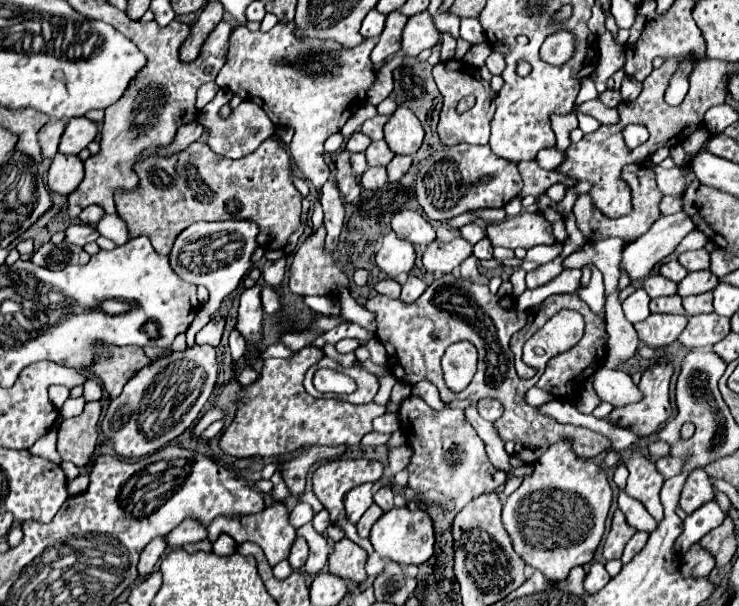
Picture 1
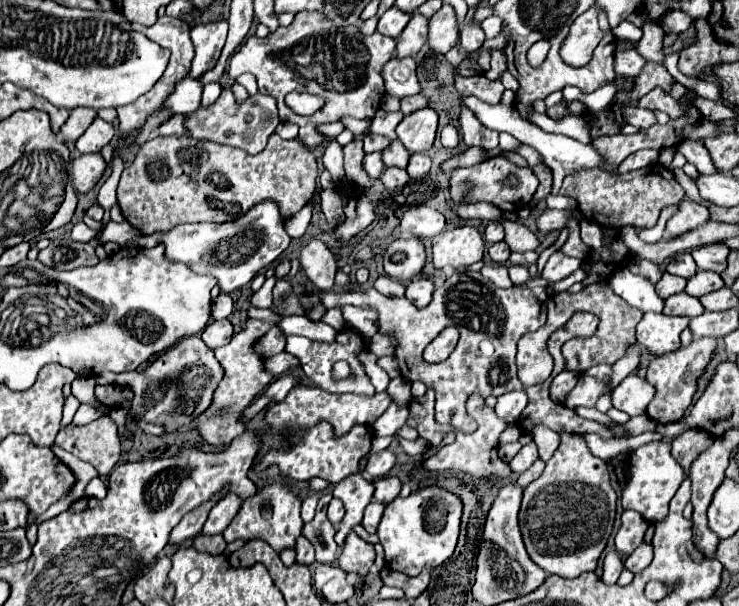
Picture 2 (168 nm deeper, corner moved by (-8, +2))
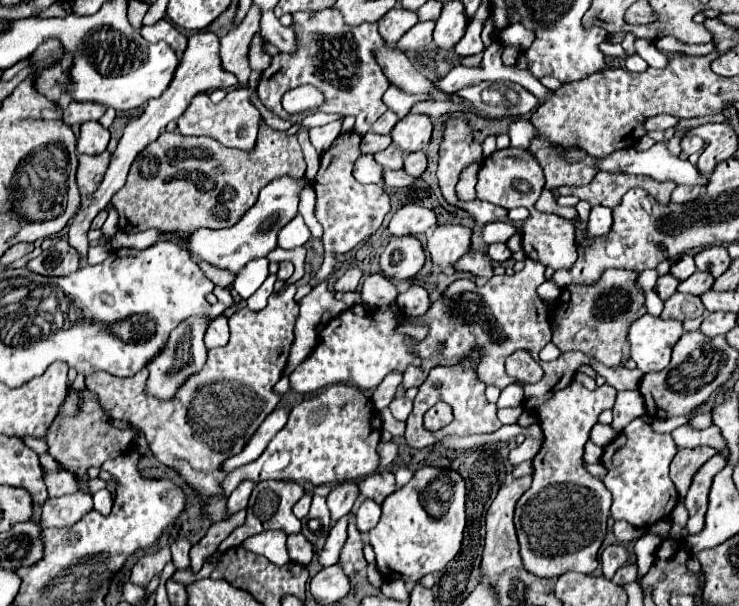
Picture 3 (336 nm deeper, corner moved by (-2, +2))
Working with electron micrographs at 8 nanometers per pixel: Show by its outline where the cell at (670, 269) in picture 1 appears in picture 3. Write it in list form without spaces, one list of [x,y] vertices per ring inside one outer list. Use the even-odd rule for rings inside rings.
[[[683,254],[681,258],[677,258],[673,264],[671,264],[671,274],[679,280],[685,280],[689,278],[693,272],[695,272],[695,262],[693,262],[693,256],[691,254]]]

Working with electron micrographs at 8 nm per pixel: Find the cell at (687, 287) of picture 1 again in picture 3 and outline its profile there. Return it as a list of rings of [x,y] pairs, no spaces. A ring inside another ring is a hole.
[[[695,272],[693,276],[689,276],[687,280],[679,282],[679,292],[685,292],[685,294],[693,294],[693,296],[701,296],[705,294],[707,290],[713,288],[713,282],[715,278],[709,274],[709,272]]]

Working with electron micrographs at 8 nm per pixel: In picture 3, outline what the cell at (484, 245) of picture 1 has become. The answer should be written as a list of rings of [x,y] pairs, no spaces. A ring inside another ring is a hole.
[[[491,244],[489,246],[489,258],[495,260],[495,262],[505,262],[511,258],[511,250],[505,246],[505,244]]]

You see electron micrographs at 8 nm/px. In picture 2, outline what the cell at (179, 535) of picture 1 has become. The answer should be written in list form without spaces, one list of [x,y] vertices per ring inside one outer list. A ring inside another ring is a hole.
[[[227,494],[223,500],[219,500],[215,508],[209,512],[209,518],[203,526],[203,534],[221,534],[231,524],[241,504],[243,504],[243,498],[239,498],[237,494]]]

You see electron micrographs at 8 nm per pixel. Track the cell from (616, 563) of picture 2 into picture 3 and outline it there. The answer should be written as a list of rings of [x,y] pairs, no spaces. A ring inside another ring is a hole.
[[[613,544],[613,546],[607,546],[601,554],[601,566],[603,566],[603,576],[607,580],[613,578],[613,574],[625,566],[629,562],[629,552],[625,546],[621,544]]]

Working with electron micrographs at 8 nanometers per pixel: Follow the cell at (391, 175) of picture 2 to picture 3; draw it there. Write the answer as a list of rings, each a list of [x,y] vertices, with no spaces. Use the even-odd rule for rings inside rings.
[[[385,170],[383,172],[383,180],[391,188],[403,188],[403,186],[411,186],[415,178],[405,174],[405,170]]]

